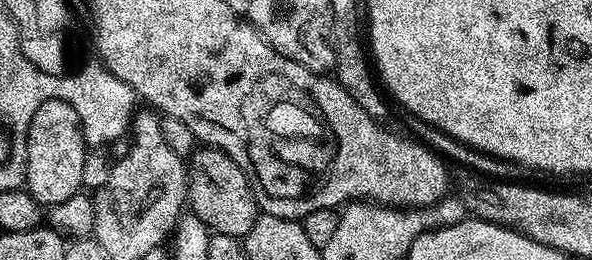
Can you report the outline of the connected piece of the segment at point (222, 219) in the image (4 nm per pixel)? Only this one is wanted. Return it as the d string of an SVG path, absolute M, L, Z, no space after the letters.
M216 147L197 149L192 160L196 164L189 169L187 197L191 213L213 233L243 238L258 217L248 175L227 153Z

